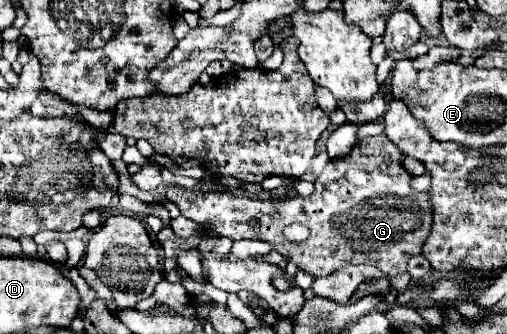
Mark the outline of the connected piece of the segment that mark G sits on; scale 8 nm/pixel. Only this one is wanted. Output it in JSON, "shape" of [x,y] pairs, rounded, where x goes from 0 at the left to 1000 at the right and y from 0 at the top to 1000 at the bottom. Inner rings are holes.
{"shape":[[[759,401],[716,413],[708,419],[684,467],[657,473],[641,497],[633,527],[621,545],[621,575],[609,593],[566,593],[562,605],[535,605],[535,599],[503,599],[491,587],[464,587],[456,575],[408,575],[408,581],[365,581],[357,563],[337,557],[329,575],[329,593],[345,605],[357,629],[357,641],[393,677],[404,683],[408,701],[432,701],[452,707],[460,719],[475,713],[511,713],[523,725],[546,725],[550,689],[558,689],[574,665],[602,671],[613,701],[598,725],[570,725],[562,719],[560,698],[550,707],[550,731],[538,731],[538,749],[558,760],[566,778],[582,784],[590,808],[617,832],[653,826],[661,808],[677,796],[700,796],[700,790],[732,790],[748,802],[763,826],[795,820],[803,814],[803,778],[811,766],[830,760],[834,719],[842,719],[842,695],[850,695],[850,587],[846,575],[822,575],[811,563],[811,521],[795,503],[791,479],[795,455],[771,431]],[[495,653],[511,659],[511,683],[495,683],[487,665]]]}

